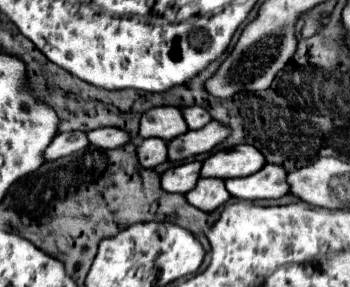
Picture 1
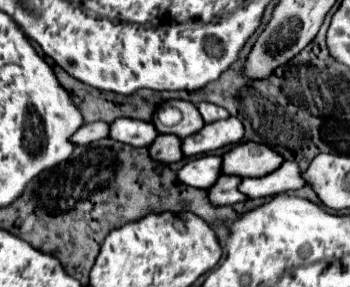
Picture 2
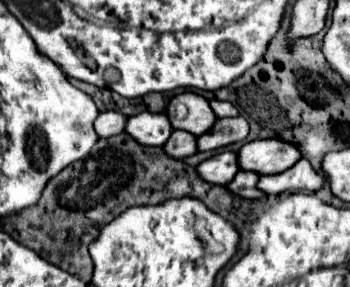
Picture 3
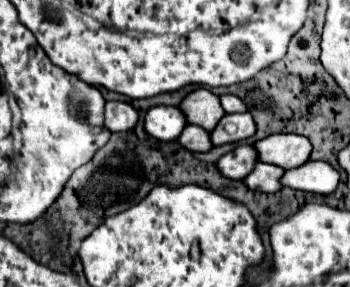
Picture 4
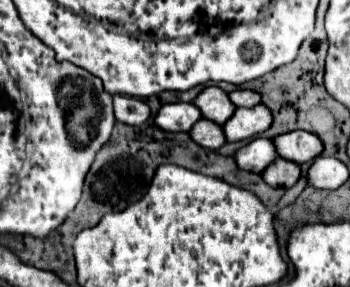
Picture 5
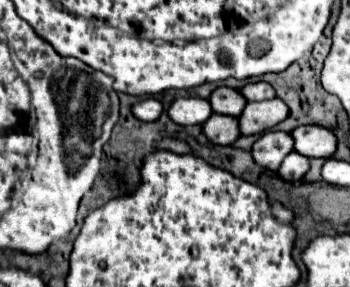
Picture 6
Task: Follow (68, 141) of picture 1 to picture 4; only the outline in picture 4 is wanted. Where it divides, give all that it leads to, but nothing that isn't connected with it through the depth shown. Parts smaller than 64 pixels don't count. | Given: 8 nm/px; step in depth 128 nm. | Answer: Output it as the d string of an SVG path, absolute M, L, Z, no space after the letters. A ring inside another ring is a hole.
M106 102L106 128L112 132L126 132L138 124L138 110L130 102Z

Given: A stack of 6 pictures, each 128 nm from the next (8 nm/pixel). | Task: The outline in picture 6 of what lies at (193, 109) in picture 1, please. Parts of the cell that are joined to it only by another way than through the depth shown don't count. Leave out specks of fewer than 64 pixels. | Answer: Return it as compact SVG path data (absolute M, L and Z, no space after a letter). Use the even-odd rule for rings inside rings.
M250 82L250 84L246 84L240 92L242 92L244 98L250 100L250 102L252 102L252 100L268 100L268 98L274 98L274 96L276 96L274 88L272 88L268 82Z

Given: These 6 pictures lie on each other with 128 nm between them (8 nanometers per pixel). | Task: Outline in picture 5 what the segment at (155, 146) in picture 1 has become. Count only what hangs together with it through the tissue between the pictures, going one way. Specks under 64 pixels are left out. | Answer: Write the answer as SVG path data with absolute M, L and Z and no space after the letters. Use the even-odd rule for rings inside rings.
M198 120L198 124L194 124L194 128L190 130L190 136L204 148L210 150L220 150L226 144L226 134L222 130L220 124L214 124L212 120Z

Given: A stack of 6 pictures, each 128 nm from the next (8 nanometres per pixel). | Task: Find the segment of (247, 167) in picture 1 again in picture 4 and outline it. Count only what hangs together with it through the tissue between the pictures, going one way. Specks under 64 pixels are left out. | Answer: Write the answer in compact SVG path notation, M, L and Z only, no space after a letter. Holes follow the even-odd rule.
M272 134L254 144L260 150L260 160L276 164L280 168L298 168L302 166L312 152L312 144L306 136L300 134Z

